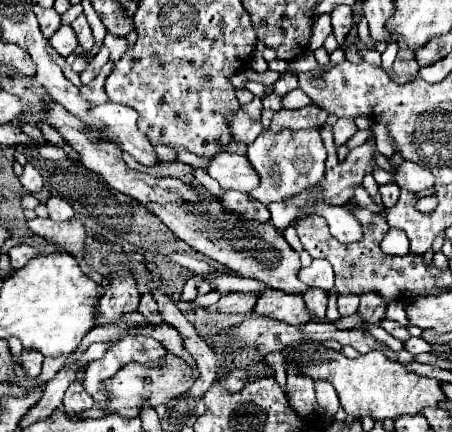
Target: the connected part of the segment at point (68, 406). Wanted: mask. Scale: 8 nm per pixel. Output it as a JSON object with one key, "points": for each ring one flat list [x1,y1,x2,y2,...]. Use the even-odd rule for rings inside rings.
{"points":[[72,383,64,395,64,409,68,413,78,413,82,409,90,409,94,405,94,399,90,399,90,395,86,395,84,383]]}

